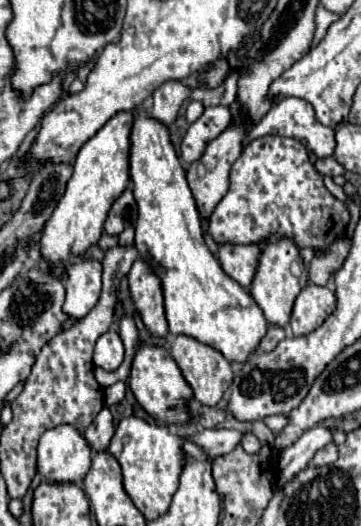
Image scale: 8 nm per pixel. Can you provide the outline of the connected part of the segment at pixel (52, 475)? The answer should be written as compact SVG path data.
M70 424L46 430L38 442L38 472L52 482L80 482L92 460L86 438Z

